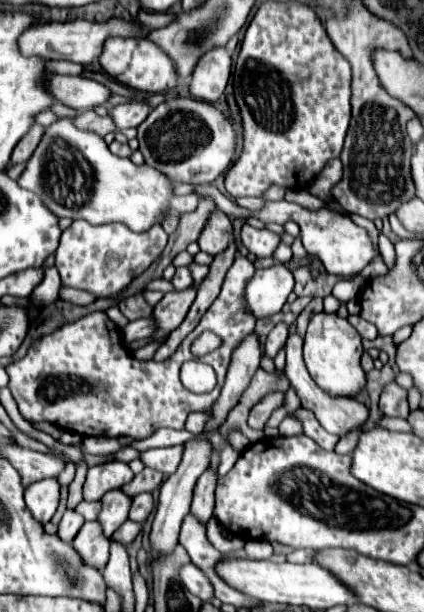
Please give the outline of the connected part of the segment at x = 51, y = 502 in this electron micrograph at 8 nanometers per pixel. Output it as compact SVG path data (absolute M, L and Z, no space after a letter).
M41 479L25 489L25 503L39 523L49 523L59 505L59 481Z

